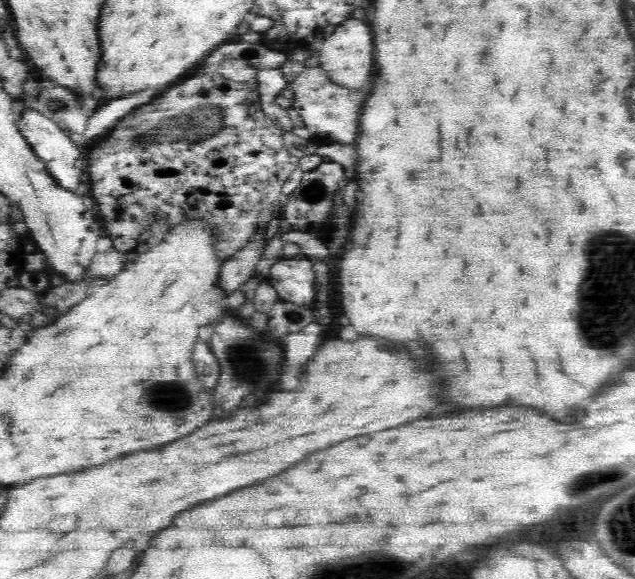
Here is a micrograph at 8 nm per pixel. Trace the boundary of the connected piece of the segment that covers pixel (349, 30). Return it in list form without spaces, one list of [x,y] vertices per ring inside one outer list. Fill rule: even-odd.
[[[351,20],[351,22],[342,22],[341,26],[327,38],[323,40],[323,46],[319,52],[319,66],[325,70],[331,82],[359,90],[365,84],[371,82],[373,74],[373,38],[371,38],[371,28],[365,22]]]

